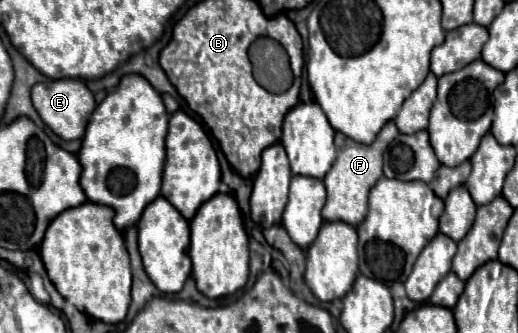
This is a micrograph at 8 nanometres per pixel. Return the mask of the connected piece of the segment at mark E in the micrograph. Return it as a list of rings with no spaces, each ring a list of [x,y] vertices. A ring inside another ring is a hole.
[[[58,79],[58,81],[44,81],[32,87],[32,103],[40,115],[40,119],[64,141],[74,141],[84,135],[88,119],[96,107],[94,95],[80,79]]]

